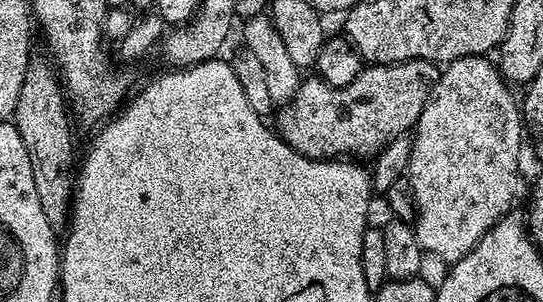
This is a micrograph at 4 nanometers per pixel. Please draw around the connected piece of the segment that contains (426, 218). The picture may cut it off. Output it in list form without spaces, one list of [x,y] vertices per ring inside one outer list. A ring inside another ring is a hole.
[[[477,54],[445,63],[438,83],[433,83],[432,97],[412,131],[408,177],[416,207],[414,235],[427,255],[435,254],[446,264],[463,258],[490,231],[490,218],[500,210],[513,211],[518,198],[518,157],[522,154],[524,119],[519,99],[514,99],[501,69],[490,60]]]

